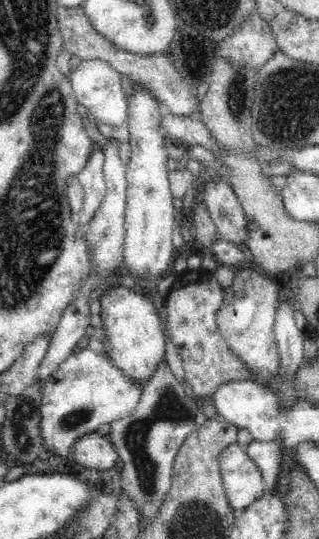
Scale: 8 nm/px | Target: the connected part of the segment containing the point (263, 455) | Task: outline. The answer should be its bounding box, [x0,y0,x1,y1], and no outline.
[245,440,283,493]

